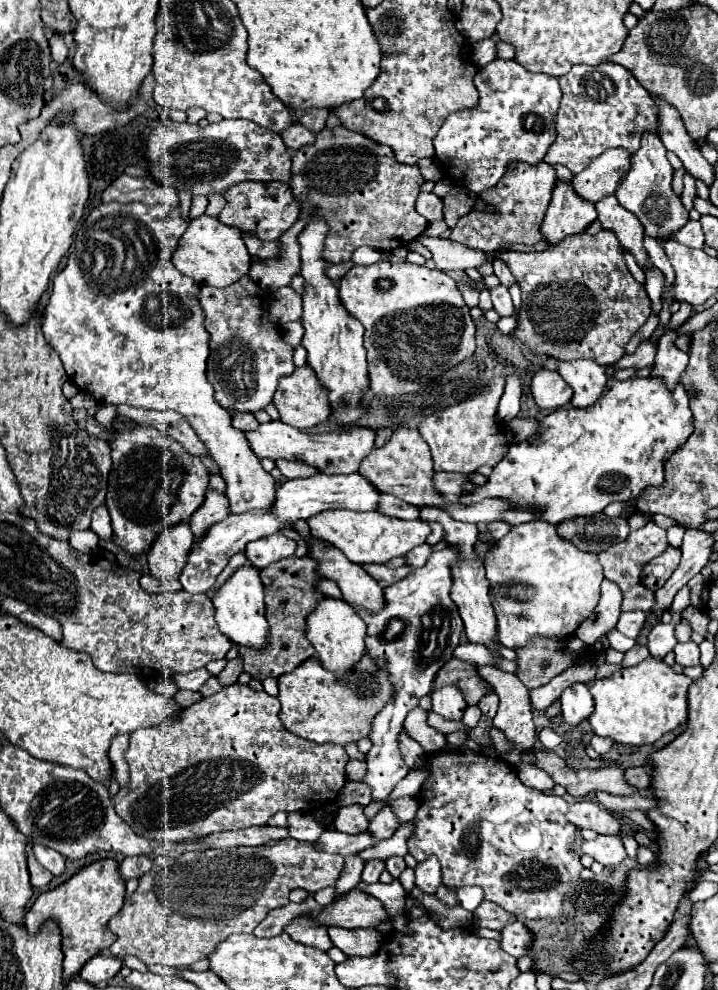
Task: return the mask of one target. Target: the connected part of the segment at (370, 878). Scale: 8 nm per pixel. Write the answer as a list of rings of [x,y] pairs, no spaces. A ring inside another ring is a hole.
[[[369,860],[369,862],[365,864],[363,874],[361,874],[361,882],[365,882],[365,884],[379,882],[379,876],[381,876],[381,872],[383,872],[383,870],[385,870],[383,860]]]

